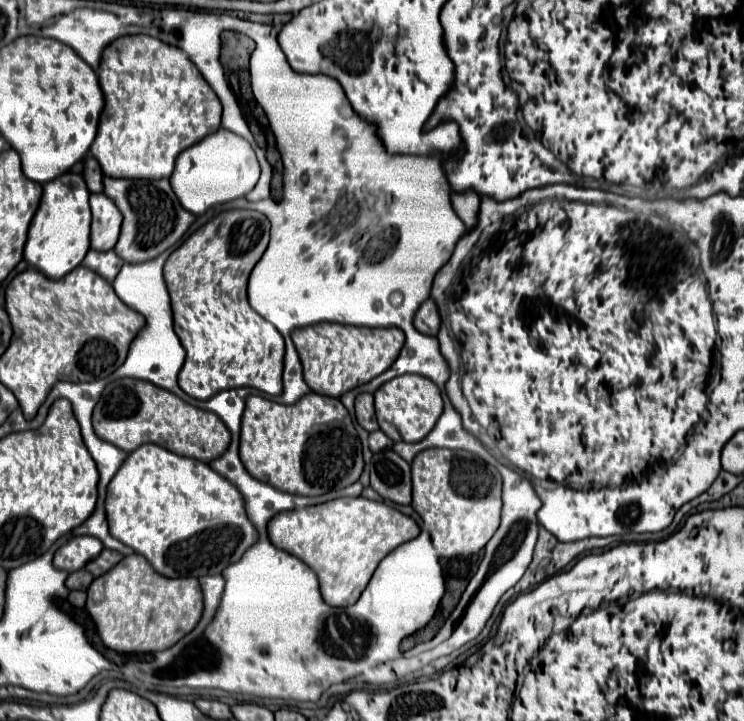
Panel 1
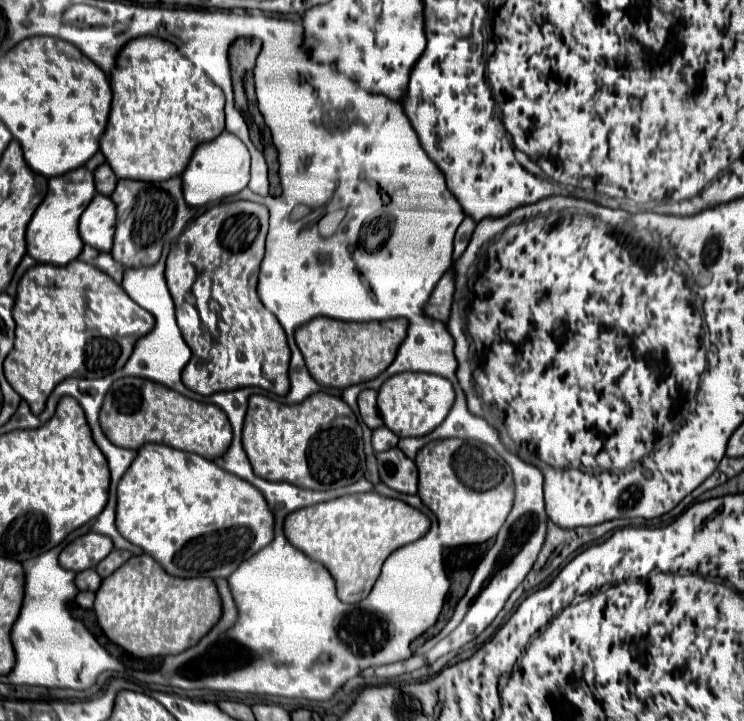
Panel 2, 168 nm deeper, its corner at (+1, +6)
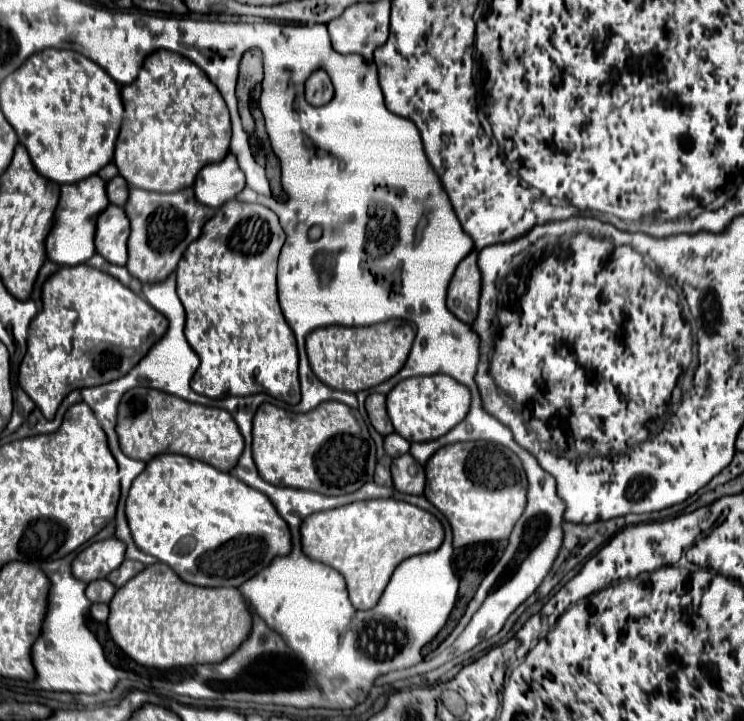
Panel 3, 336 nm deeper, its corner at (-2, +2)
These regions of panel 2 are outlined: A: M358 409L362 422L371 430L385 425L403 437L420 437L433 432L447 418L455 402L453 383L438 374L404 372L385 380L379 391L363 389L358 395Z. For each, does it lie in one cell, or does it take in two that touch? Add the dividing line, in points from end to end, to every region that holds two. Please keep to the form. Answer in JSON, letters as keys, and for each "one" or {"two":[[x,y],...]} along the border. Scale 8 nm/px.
{"A":{"two":[[378,392],[376,406],[384,424]]}}

